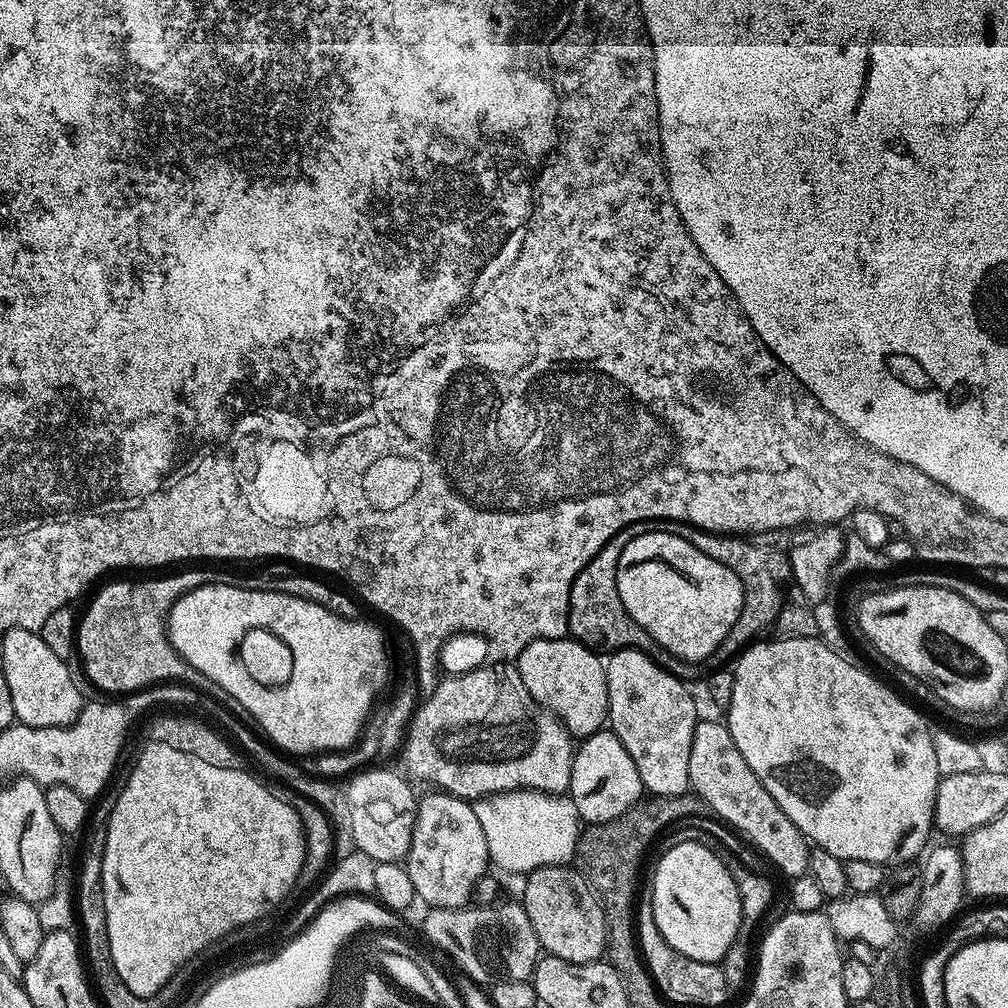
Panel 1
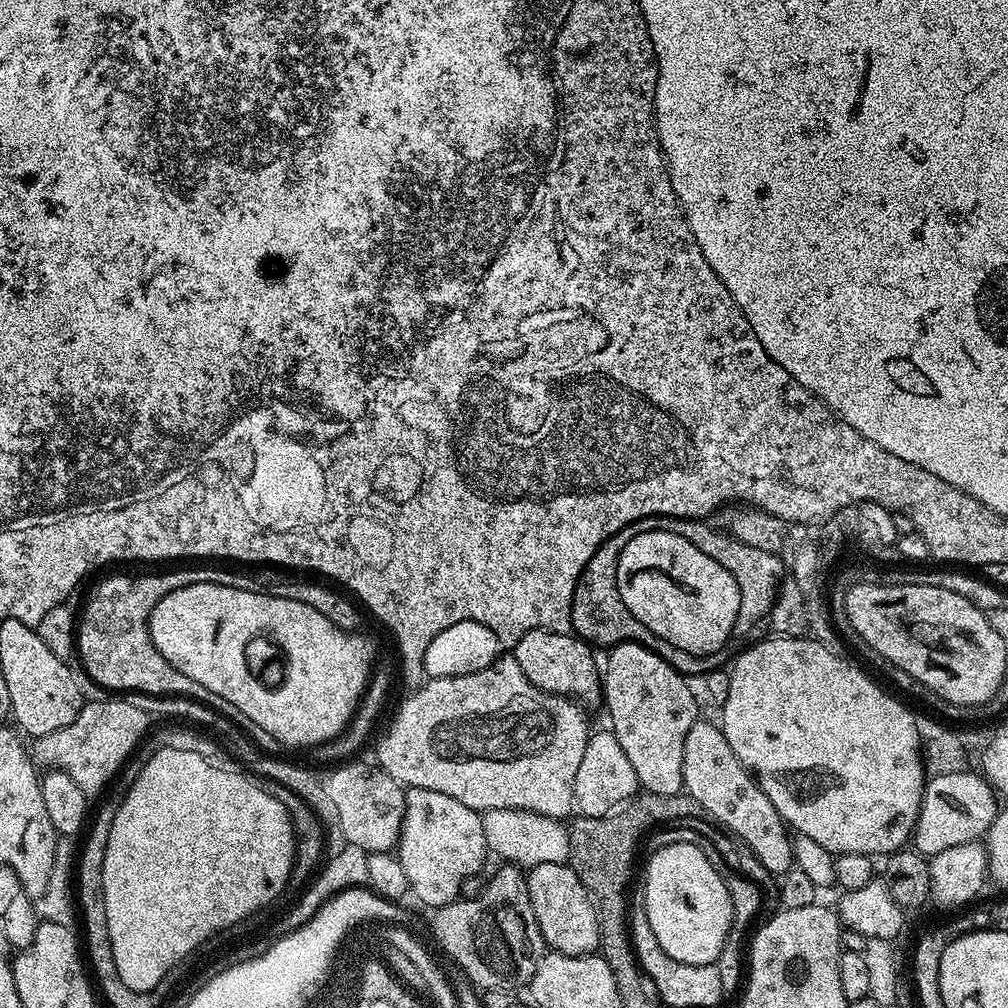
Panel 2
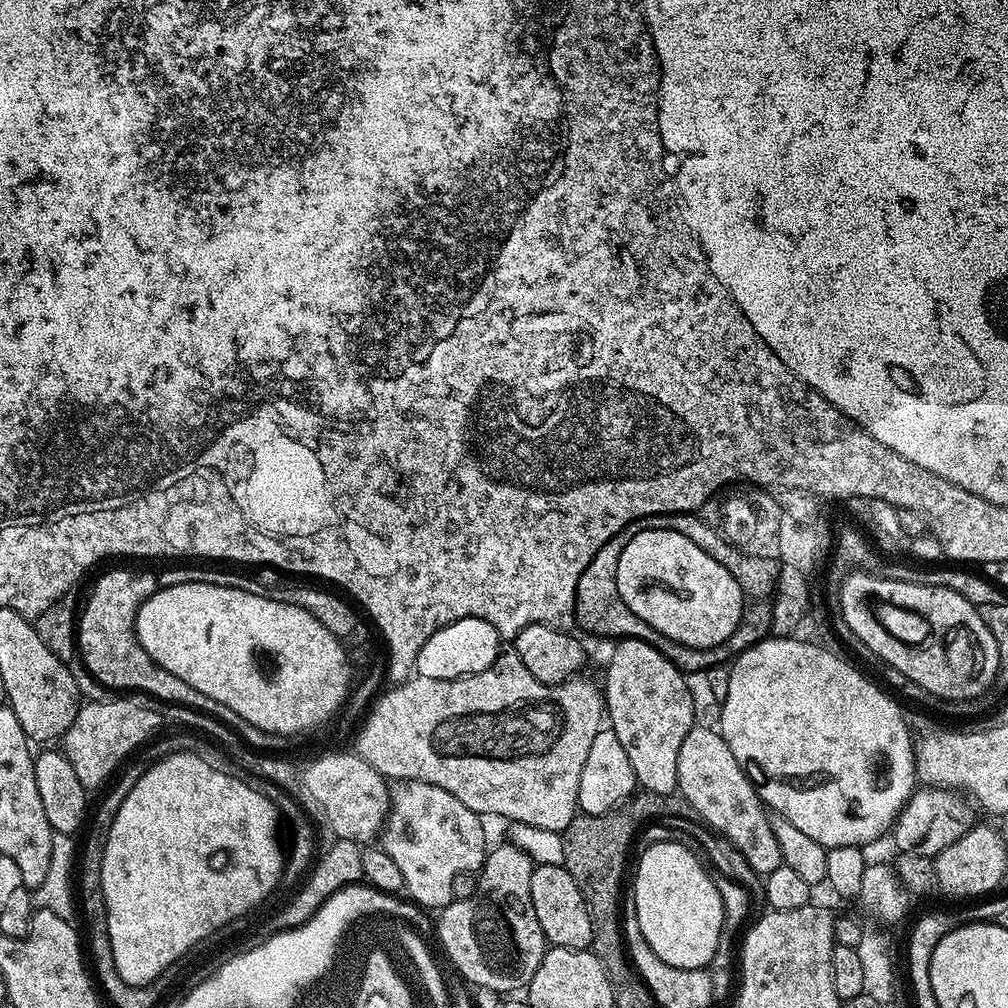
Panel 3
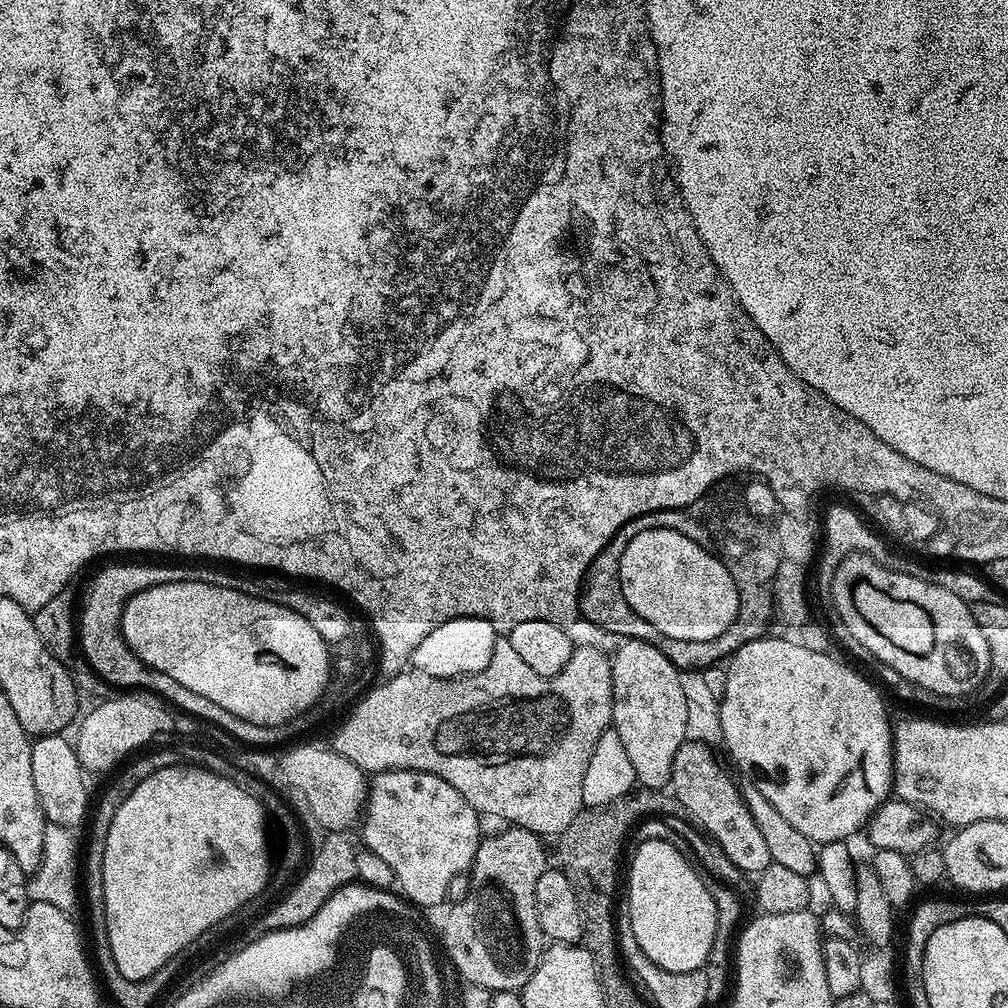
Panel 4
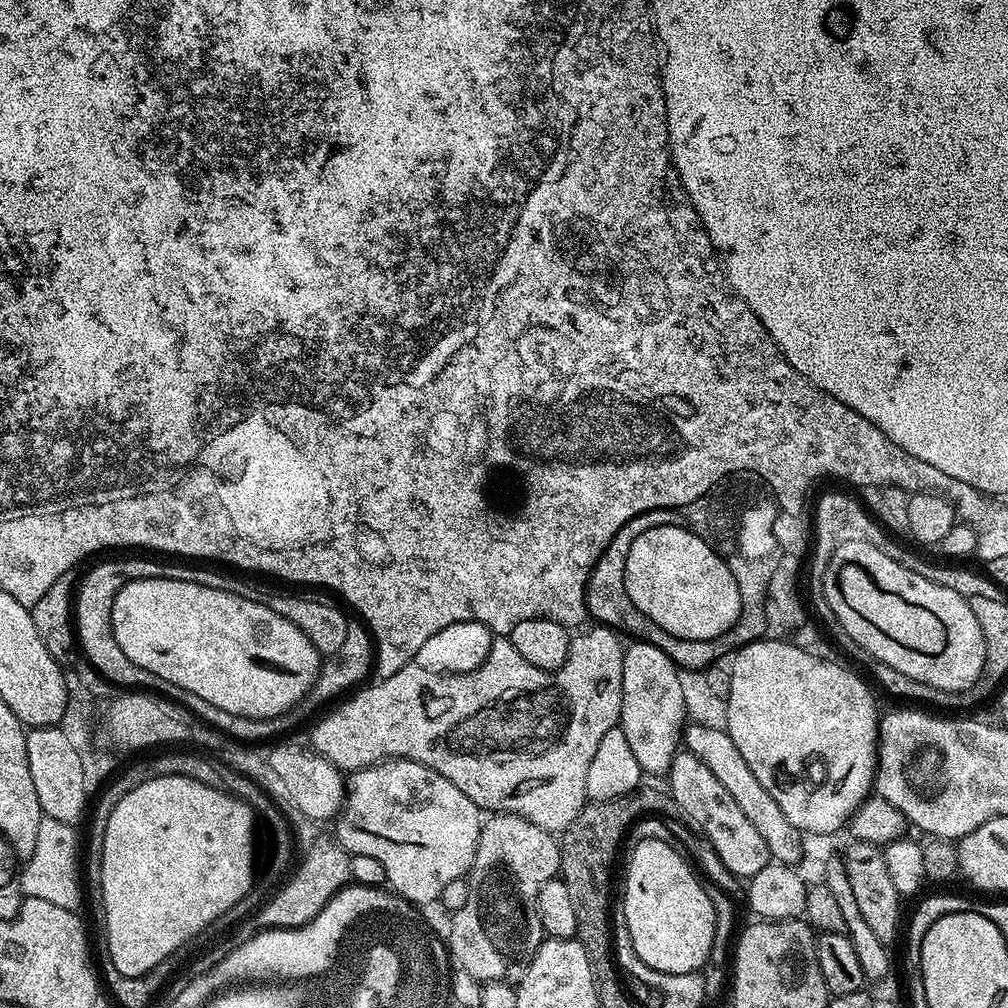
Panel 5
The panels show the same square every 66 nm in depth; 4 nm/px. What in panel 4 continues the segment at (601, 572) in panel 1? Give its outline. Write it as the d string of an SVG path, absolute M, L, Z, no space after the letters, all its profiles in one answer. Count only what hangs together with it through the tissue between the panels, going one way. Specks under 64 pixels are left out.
M597 555L587 568L581 584L579 610L583 619L586 618L592 625L608 634L620 636L619 639L622 640L640 640L653 645L680 671L692 671L692 664L698 664L698 642L666 638L660 630L655 629L650 622L633 610L626 602L622 588L600 588L600 557Z

